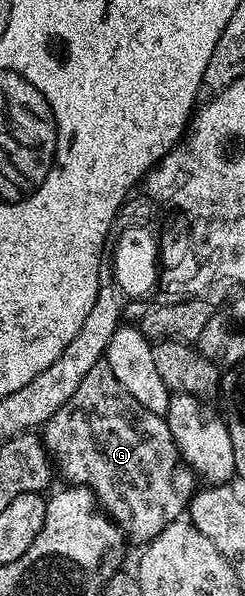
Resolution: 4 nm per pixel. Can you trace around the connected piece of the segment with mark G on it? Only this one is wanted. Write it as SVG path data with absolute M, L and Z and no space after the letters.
M103 358L98 364L91 366L91 370L87 370L86 376L83 377L83 382L79 382L79 390L75 390L75 394L71 394L71 398L67 398L67 402L63 402L63 406L59 406L59 410L55 410L55 414L51 414L49 421L43 425L43 439L45 441L45 449L48 450L60 479L62 476L65 482L68 482L70 485L89 489L93 493L94 498L96 498L97 503L101 505L102 512L125 533L132 543L134 540L138 546L148 544L167 526L171 526L177 520L182 519L186 515L194 492L198 491L199 488L197 477L194 476L185 459L179 454L179 450L175 446L175 438L171 438L171 430L167 426L165 417L147 410L147 406L139 406L139 402L135 402L135 398L122 386L119 378L115 378L115 374L109 368L109 363Z

